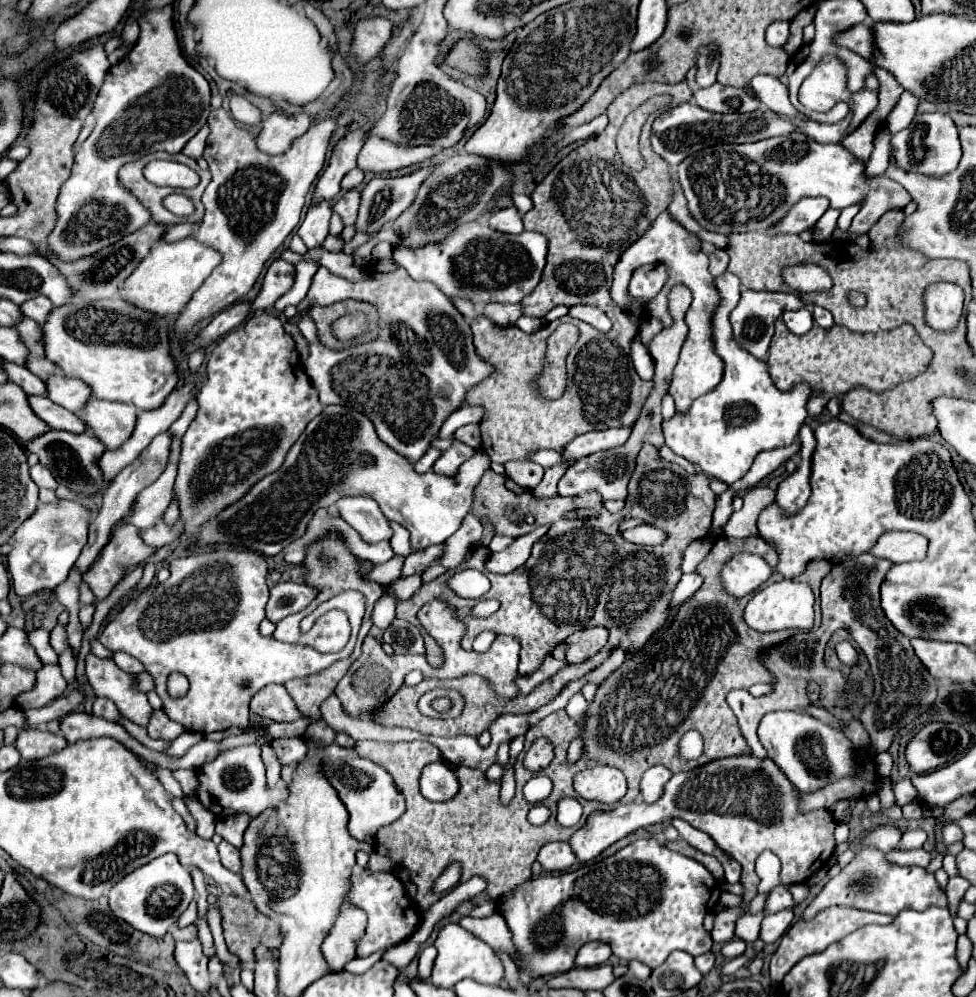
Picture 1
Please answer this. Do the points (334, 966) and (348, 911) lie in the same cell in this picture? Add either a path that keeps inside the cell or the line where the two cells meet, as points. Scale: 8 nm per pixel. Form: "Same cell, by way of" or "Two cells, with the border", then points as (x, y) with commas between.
Same cell, by way of (345, 939)

